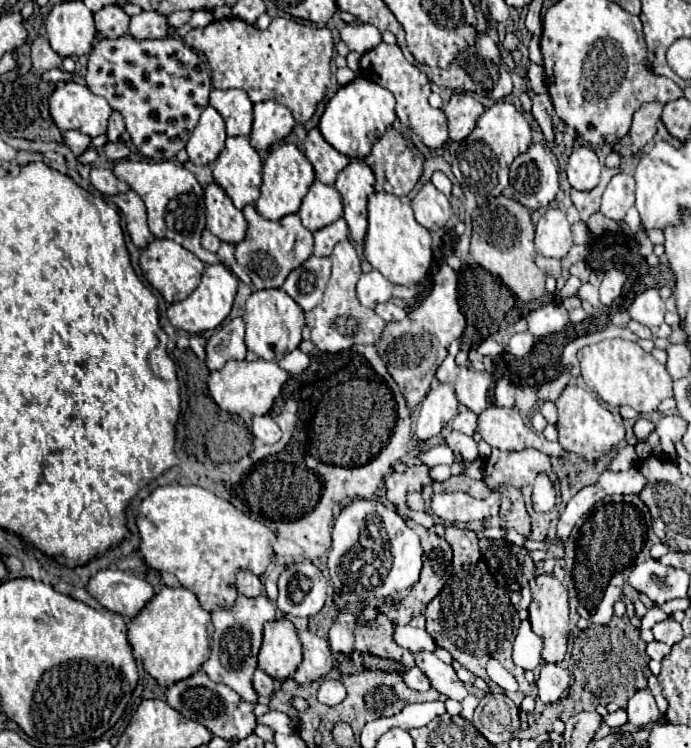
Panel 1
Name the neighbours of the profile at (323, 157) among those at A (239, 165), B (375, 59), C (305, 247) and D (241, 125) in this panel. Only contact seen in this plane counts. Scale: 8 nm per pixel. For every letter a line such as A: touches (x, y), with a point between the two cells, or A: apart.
A: apart
B: apart
C: apart
D: apart

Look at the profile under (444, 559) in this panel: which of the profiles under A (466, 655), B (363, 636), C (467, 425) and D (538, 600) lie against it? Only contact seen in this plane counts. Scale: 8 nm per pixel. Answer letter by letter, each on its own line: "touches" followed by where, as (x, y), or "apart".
A: touches (449, 576)
B: touches (387, 617)
C: apart
D: apart

